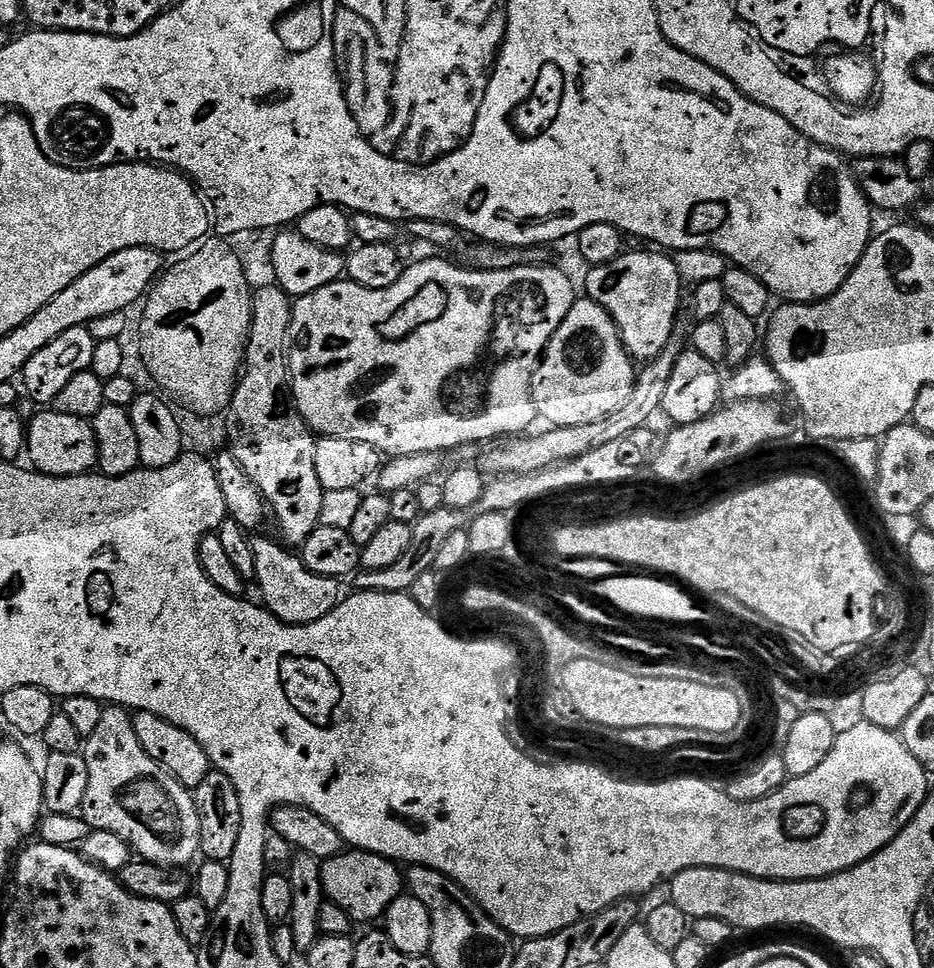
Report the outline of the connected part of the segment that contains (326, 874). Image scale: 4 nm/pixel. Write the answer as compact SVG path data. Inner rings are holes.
M345 850L332 860L323 861L324 895L331 903L342 906L342 910L346 910L346 914L350 914L354 922L379 921L392 903L405 891L406 880L399 870L401 871L385 856L373 852Z

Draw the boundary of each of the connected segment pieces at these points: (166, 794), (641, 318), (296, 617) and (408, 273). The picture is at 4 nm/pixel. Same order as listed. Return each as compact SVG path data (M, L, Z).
M105 707L94 734L83 741L82 755L88 781L79 815L84 817L89 829L118 835L141 861L149 864L187 869L188 863L201 855L195 795L142 750L129 709Z
M621 251L614 262L589 267L584 288L588 291L585 292L587 299L598 302L598 306L608 311L633 361L647 362L658 358L674 338L672 331L680 312L680 272L671 260L673 257L663 251L628 251Z
M264 534L253 535L251 541L256 567L255 583L260 584L264 591L262 604L267 611L283 624L318 622L333 612L342 599L341 581L314 574L295 551L289 550L283 543L275 544L274 541L267 540Z
M420 260L417 264L409 263L402 278L398 278L398 282L394 282L394 286L386 290L370 290L366 286L352 283L347 278L341 278L330 286L322 286L322 290L314 290L314 294L299 297L293 303L288 354L288 367L292 378L291 399L300 411L300 417L307 422L313 433L366 442L385 457L391 458L423 452L447 454L451 448L459 450L465 446L477 446L476 444L483 440L496 442L501 438L516 438L527 433L533 427L532 423L537 423L532 379L553 334L558 330L558 326L562 326L562 318L570 314L570 306L578 298L578 288L576 292L571 278L556 268L537 266L486 272L472 266L467 267L459 268L448 260Z

